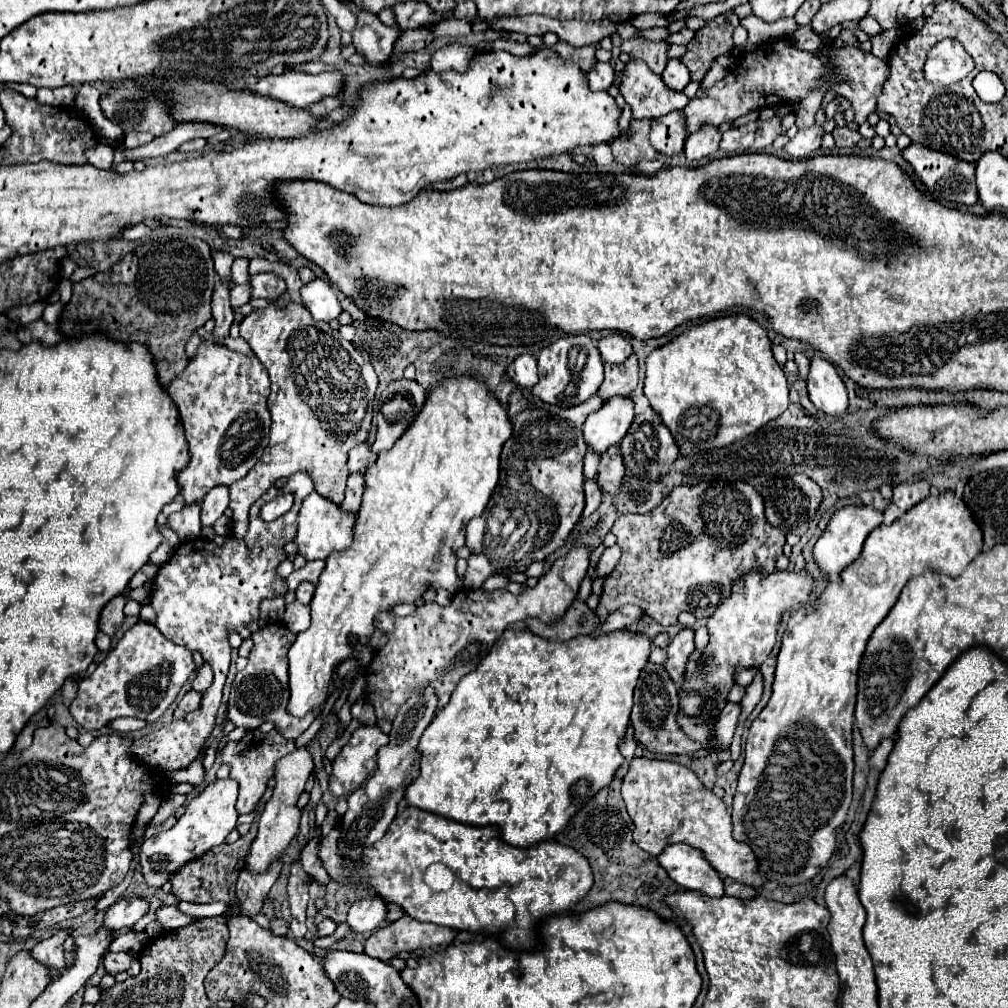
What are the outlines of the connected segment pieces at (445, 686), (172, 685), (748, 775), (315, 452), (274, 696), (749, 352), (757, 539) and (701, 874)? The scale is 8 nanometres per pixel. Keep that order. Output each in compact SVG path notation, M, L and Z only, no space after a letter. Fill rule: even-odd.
M574 547L574 561L570 557L554 561L550 571L538 579L534 589L526 587L518 595L506 589L490 593L484 589L466 589L458 591L446 607L432 601L424 603L406 617L398 617L392 611L378 613L378 617L374 617L374 627L384 631L388 641L366 667L366 691L376 709L376 717L392 721L400 705L412 691L422 689L422 685L432 685L436 689L438 709L442 709L458 681L476 669L478 661L490 653L490 647L510 623L524 621L526 617L538 617L544 623L560 619L574 601L588 565L590 549Z
M140 619L124 633L94 673L78 681L78 695L70 705L70 713L84 729L100 729L116 717L136 717L152 723L172 705L194 669L190 649L168 641L156 625Z
M944 491L940 495L930 495L926 497L926 501L920 501L918 505L914 505L914 509L908 509L902 517L898 517L894 523L890 525L880 525L878 529L874 529L874 533L870 533L870 537L866 539L866 545L860 553L860 557L850 563L836 581L832 581L824 593L816 599L814 605L810 607L800 607L794 609L790 615L790 621L786 625L784 637L782 637L782 647L778 653L778 665L776 665L776 677L774 677L774 685L772 685L772 697L768 701L768 705L762 709L762 713L752 721L750 729L748 729L748 739L746 739L746 747L744 747L744 765L738 777L738 791L734 795L734 805L732 805L732 821L734 821L734 837L742 843L748 843L750 849L756 853L760 871L764 871L764 875L774 883L774 885L798 885L798 883L806 883L812 877L818 875L820 867L826 867L834 849L836 849L836 831L842 827L850 801L852 801L852 771L854 771L854 761L852 761L852 727L854 727L854 707L856 707L856 683L858 683L858 665L860 665L860 657L866 649L866 643L874 631L874 627L890 613L890 607L896 603L902 587L910 581L910 577L926 571L926 569L934 569L940 575L946 577L956 577L960 575L960 571L982 551L982 531L978 529L978 525L972 521L972 513L970 509L966 509L966 503L954 495L954 491Z
M290 301L286 307L270 303L266 309L252 311L240 323L240 337L252 347L266 367L272 383L268 407L272 413L270 441L264 455L242 481L230 485L232 531L244 537L248 531L250 505L260 499L278 477L308 471L316 491L334 501L344 501L348 477L348 451L366 441L374 409L378 379L352 343L332 331L328 323L314 321L302 303Z
M280 623L274 625L264 625L262 629L254 631L250 635L250 639L254 641L254 647L250 651L248 657L248 665L238 671L234 683L232 683L232 691L230 691L230 699L228 699L228 719L238 727L238 725L246 725L250 729L260 727L264 721L272 721L276 731L280 731L286 739L296 739L300 737L308 725L322 715L324 703L318 709L312 709L310 713L306 713L306 717L294 717L288 713L286 705L290 699L290 687L288 687L288 649L290 643L294 643L294 633Z
M746 313L694 325L654 349L646 357L644 395L674 435L682 455L744 439L788 407L786 375L772 355L768 333Z
M712 481L694 487L682 485L674 489L656 509L652 509L652 513L622 515L614 523L612 533L618 537L622 557L614 573L610 573L604 581L604 593L596 613L612 613L622 605L632 603L640 605L640 609L648 609L648 615L662 625L674 625L680 611L690 611L698 619L710 617L722 599L730 595L732 583L742 577L742 573L746 575L756 567L760 567L764 575L774 571L776 557L782 553L786 543L782 529L776 529L766 521L760 493L744 481ZM760 547L768 549L768 557L764 565L754 565L756 551Z
M668 845L658 855L658 861L668 871L670 879L684 889L698 889L710 897L724 895L720 875L706 863L698 849L690 845Z

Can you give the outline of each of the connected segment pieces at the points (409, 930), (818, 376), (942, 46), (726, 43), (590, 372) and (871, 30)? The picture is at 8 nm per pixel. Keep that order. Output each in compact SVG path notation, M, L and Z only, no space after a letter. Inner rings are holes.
M404 915L398 921L388 923L384 929L374 931L364 943L364 953L384 961L384 955L386 959L392 959L394 953L400 951L450 945L454 937L456 937L456 929L434 927L432 923L420 923Z
M820 357L810 359L808 373L810 401L826 415L844 415L848 409L848 393L836 367Z
M944 39L930 49L924 64L924 77L927 82L950 85L964 79L974 67L970 55L966 55L964 47L954 39ZM946 53L960 53L960 63L950 59Z
M730 13L716 17L696 33L694 41L688 43L686 55L682 57L682 63L688 67L692 75L692 81L702 81L716 57L732 51L732 33L738 25L740 19L734 13Z
M564 335L538 353L538 375L540 381L532 387L532 395L544 403L566 409L584 403L598 391L604 379L604 363L588 335Z
M870 15L862 17L862 21L860 21L860 29L862 29L868 37L874 37L874 35L878 35L878 33L882 31L882 27L878 25L878 21L874 21L874 17L870 17Z

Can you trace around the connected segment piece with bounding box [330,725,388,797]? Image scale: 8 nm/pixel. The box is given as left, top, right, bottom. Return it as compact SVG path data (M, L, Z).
M358 727L332 763L330 791L336 797L344 797L358 789L376 771L376 753L386 743L388 735L378 727Z

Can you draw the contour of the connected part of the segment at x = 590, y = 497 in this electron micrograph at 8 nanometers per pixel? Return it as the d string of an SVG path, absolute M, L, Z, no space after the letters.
M588 479L588 481L584 483L584 489L586 489L586 507L584 507L584 517L588 517L588 515L592 515L592 513L598 509L602 491L600 491L596 479Z

